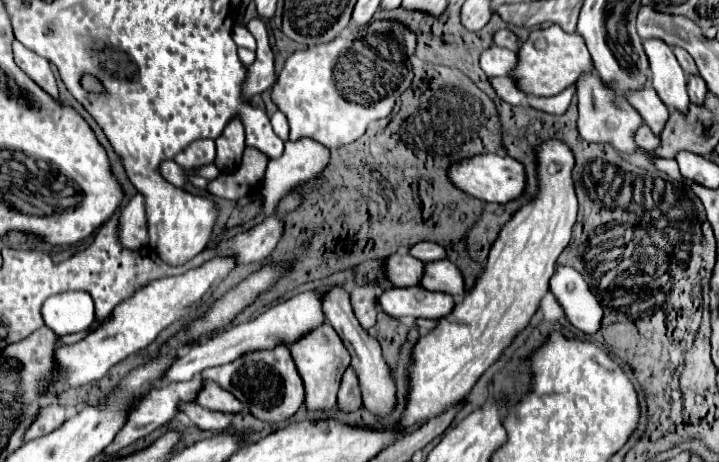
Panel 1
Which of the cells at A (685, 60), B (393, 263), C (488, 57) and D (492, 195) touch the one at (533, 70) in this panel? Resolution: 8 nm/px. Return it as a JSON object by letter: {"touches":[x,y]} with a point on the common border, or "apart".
{"A":"apart","B":"apart","C":{"touches":[516,65]},"D":"apart"}

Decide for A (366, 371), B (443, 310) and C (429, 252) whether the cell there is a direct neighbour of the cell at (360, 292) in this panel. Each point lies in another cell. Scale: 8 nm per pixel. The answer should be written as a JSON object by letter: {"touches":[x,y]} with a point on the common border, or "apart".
{"A":{"touches":[354,313]},"B":{"touches":[378,300]},"C":"apart"}

